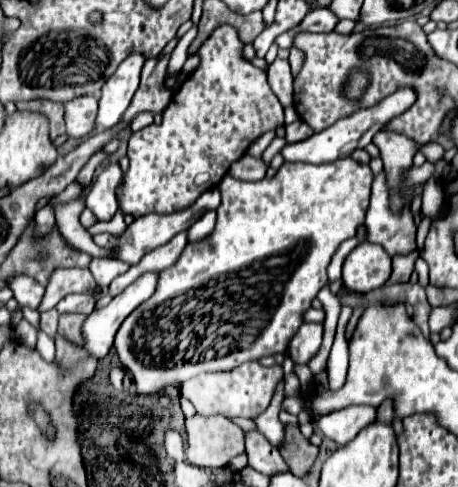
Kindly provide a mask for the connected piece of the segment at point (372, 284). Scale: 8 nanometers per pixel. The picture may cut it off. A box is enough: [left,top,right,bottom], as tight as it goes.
[342,242,392,292]

